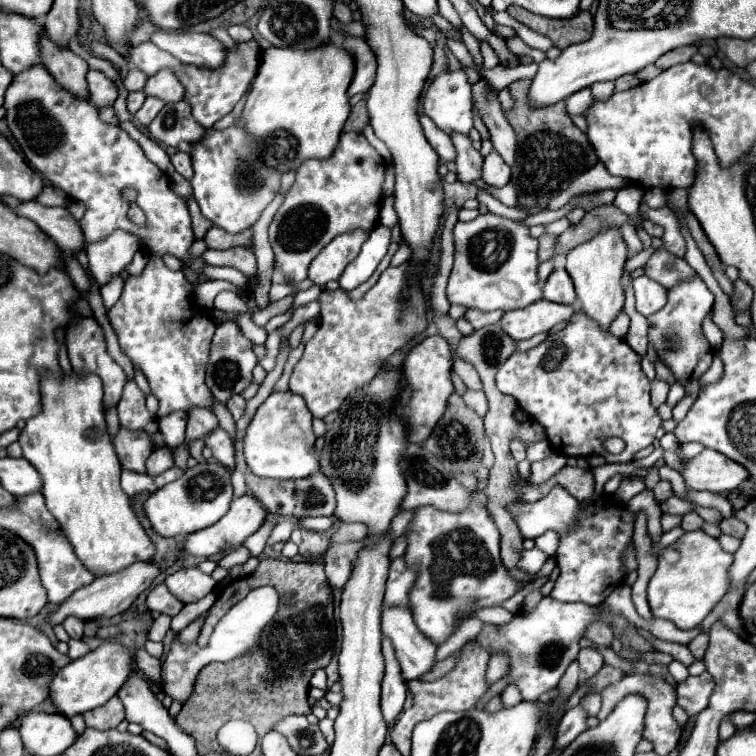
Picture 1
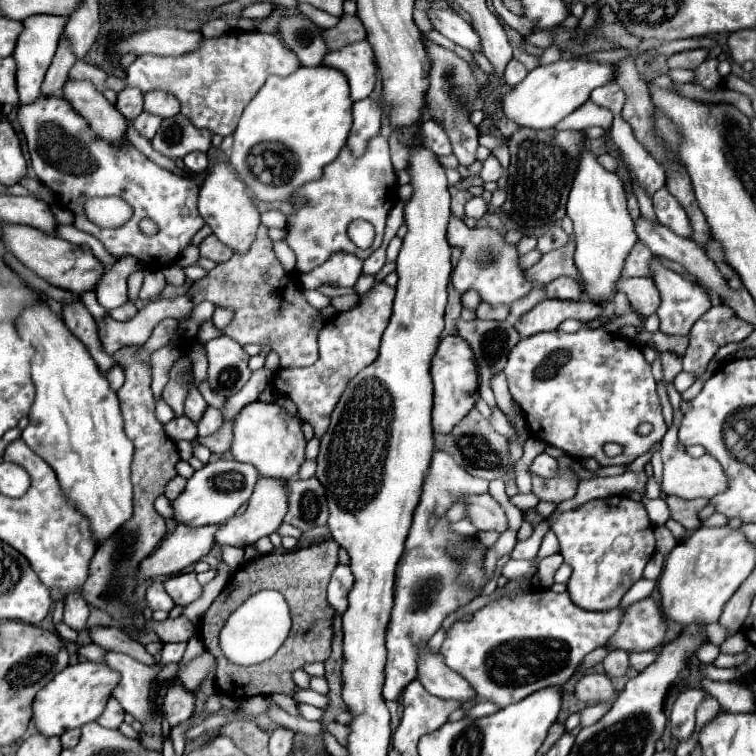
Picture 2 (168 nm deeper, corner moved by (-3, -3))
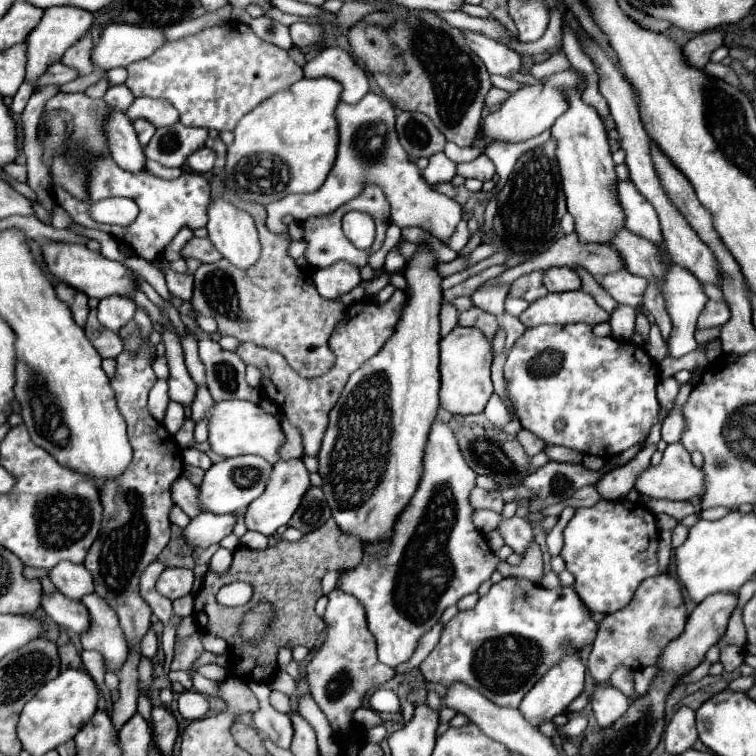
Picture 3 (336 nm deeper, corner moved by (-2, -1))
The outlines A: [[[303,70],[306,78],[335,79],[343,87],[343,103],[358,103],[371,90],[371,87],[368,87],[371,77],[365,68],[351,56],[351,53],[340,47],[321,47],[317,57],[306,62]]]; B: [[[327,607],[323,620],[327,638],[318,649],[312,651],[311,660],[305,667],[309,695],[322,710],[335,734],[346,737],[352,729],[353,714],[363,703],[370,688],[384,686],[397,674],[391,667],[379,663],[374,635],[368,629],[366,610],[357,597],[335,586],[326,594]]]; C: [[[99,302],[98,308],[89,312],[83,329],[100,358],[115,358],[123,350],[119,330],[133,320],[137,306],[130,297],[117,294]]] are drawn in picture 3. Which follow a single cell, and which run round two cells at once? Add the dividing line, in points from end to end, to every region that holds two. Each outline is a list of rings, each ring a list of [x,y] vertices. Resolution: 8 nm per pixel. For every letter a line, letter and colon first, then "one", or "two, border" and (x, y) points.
A: one
B: one
C: two, border (97, 309), (97, 319), (103, 325), (118, 333)

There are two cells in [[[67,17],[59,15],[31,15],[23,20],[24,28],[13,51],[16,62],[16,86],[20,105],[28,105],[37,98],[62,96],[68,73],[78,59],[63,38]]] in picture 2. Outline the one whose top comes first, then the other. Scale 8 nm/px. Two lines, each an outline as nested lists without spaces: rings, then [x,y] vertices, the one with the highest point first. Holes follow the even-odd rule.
[[[31,15],[23,20],[24,28],[17,39],[13,51],[13,58],[16,62],[16,86],[20,105],[28,105],[40,98],[41,85],[44,80],[49,64],[55,55],[60,39],[63,38],[67,17],[59,15]]]
[[[64,38],[60,39],[58,49],[44,75],[40,91],[42,98],[62,96],[62,90],[68,80],[68,73],[76,61],[78,59],[72,55],[68,42]]]

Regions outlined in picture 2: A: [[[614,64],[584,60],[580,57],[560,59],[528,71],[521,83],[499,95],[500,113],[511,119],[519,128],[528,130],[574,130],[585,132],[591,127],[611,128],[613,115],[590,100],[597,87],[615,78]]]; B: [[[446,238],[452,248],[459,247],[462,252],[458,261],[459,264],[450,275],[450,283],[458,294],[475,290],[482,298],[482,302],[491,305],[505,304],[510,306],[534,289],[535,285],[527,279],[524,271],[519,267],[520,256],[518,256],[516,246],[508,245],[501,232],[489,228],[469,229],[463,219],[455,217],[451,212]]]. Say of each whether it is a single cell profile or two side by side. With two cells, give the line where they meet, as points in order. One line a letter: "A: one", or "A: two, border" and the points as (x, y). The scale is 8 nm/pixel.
A: two, border (589, 100), (587, 99), (567, 114), (554, 127)
B: one

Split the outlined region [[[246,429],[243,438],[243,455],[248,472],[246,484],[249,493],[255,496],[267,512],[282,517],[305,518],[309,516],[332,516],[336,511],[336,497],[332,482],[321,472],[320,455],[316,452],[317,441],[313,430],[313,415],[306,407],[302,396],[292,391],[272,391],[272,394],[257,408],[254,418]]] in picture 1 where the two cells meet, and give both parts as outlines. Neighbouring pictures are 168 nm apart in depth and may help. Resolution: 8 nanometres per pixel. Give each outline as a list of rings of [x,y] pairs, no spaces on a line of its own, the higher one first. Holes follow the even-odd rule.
[[[272,391],[257,408],[243,438],[243,455],[249,471],[262,478],[298,480],[321,471],[313,430],[313,415],[302,396],[292,391]]]
[[[248,470],[246,484],[249,493],[255,496],[267,512],[275,513],[282,517],[305,518],[309,516],[332,516],[336,511],[336,497],[332,482],[321,471],[311,474],[304,479],[278,480],[273,478],[262,478]]]

